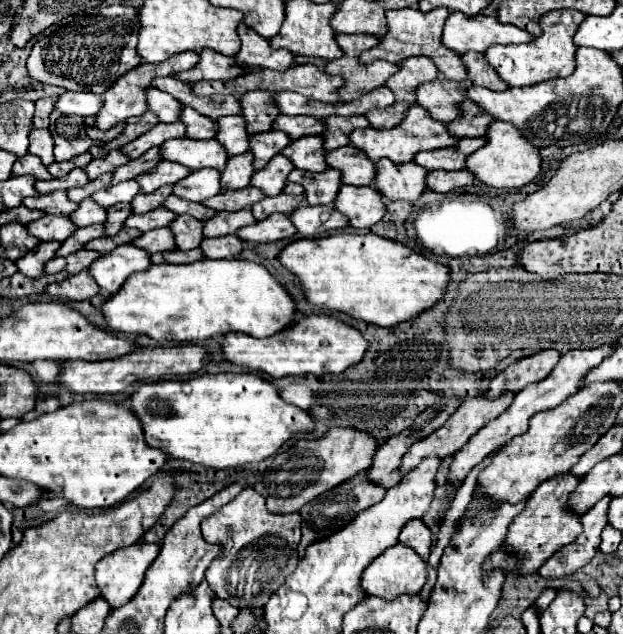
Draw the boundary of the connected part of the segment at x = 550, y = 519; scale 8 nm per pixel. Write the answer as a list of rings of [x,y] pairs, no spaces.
[[[565,473],[563,477],[555,477],[555,481],[543,481],[535,493],[531,493],[531,499],[527,501],[527,507],[519,513],[519,517],[513,519],[507,533],[507,545],[517,551],[519,557],[523,557],[521,571],[533,573],[537,571],[547,557],[551,557],[557,549],[563,545],[575,541],[575,537],[581,533],[581,515],[571,513],[567,509],[569,493],[575,491],[581,477],[573,477],[573,473]]]

